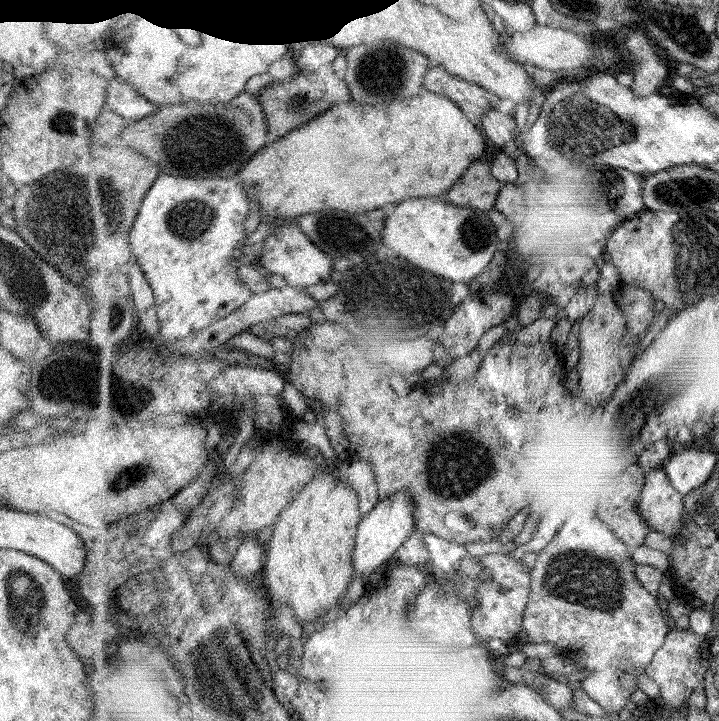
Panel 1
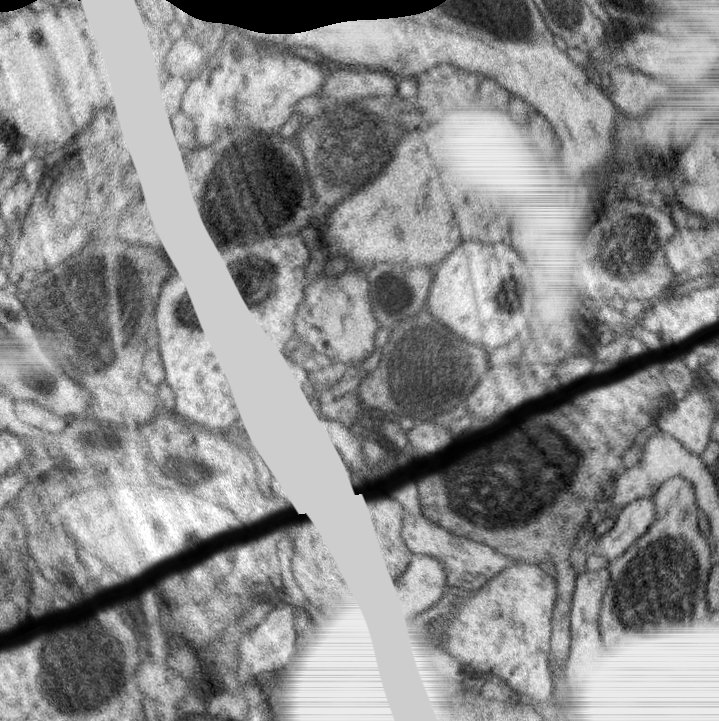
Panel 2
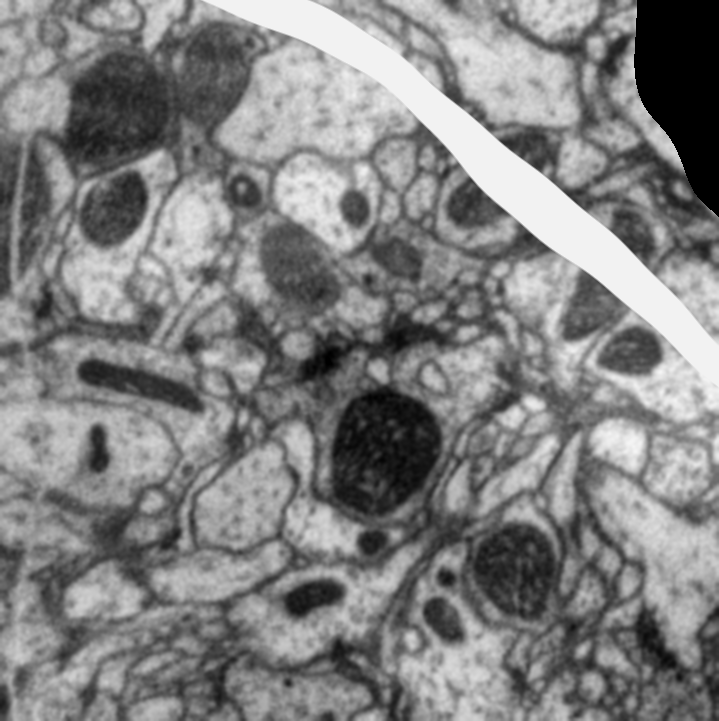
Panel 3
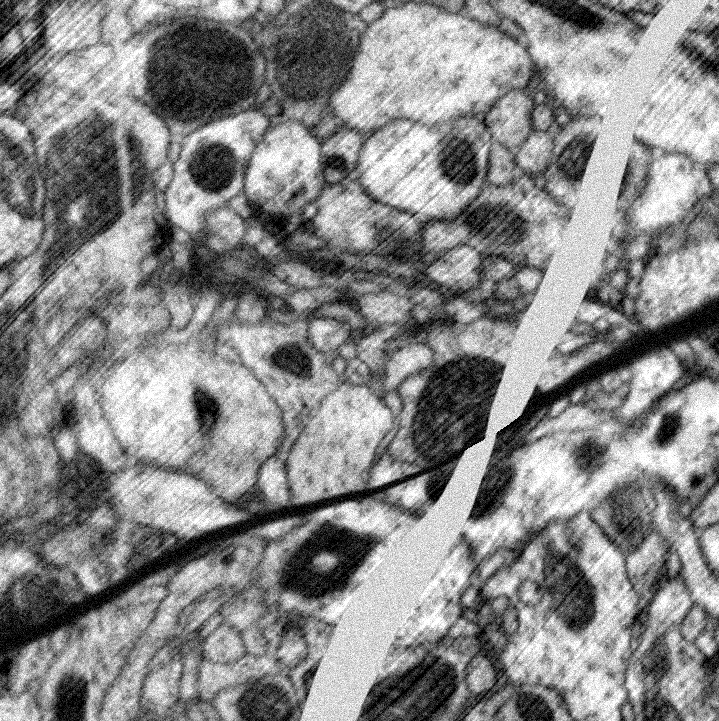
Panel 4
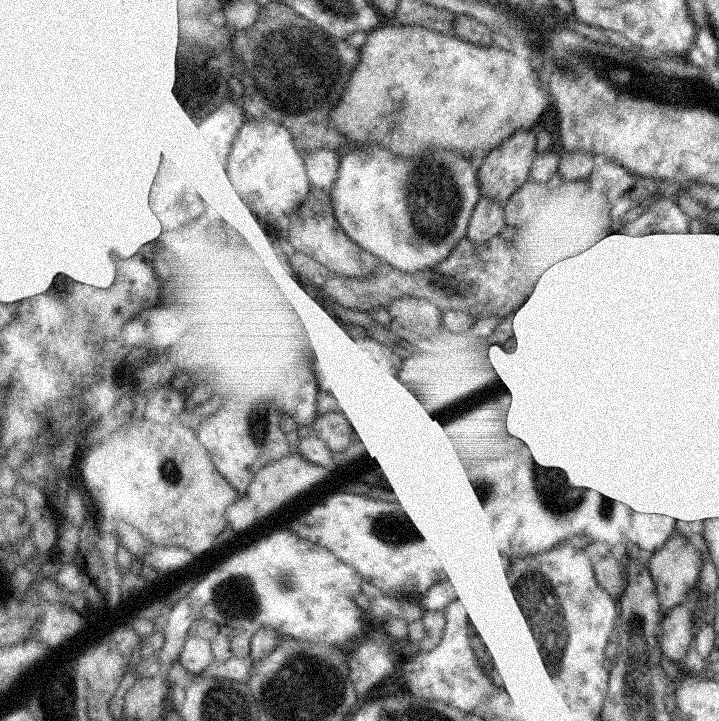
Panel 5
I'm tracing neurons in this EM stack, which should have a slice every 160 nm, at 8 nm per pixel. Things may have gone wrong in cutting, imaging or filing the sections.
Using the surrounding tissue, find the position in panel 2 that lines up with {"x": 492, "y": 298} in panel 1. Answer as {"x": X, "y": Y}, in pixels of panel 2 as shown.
{"x": 537, "y": 366}

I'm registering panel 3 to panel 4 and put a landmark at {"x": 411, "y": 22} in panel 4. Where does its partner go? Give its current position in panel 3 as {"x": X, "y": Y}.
{"x": 306, "y": 50}

